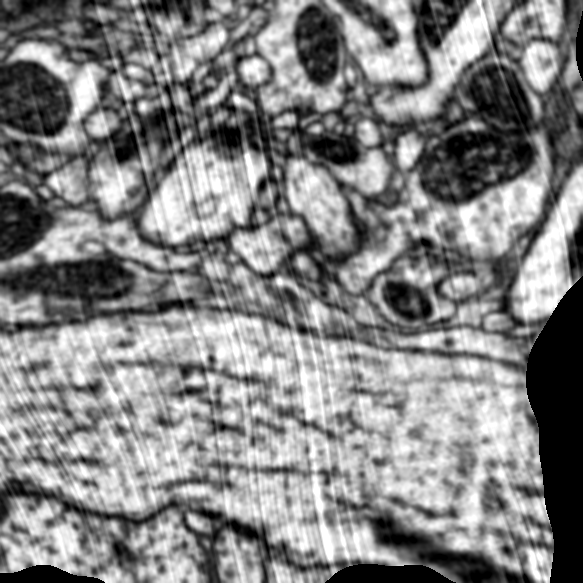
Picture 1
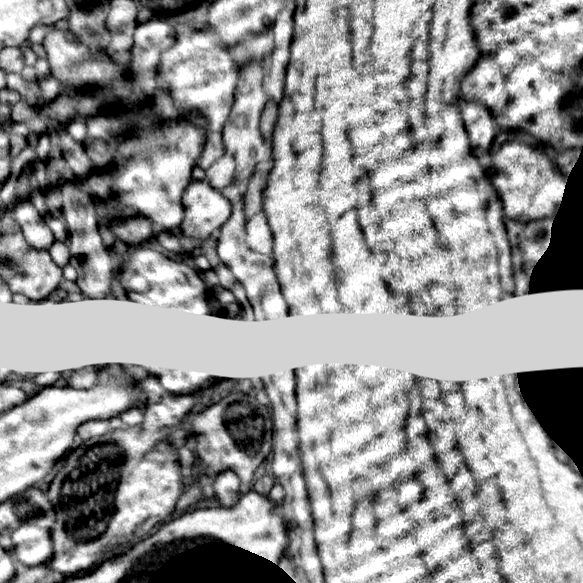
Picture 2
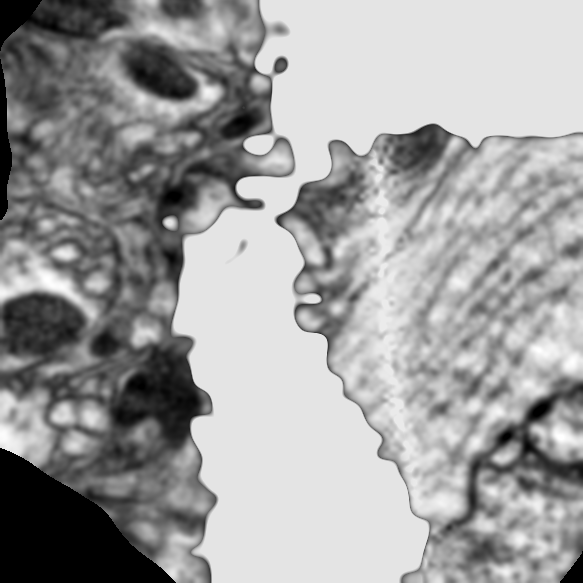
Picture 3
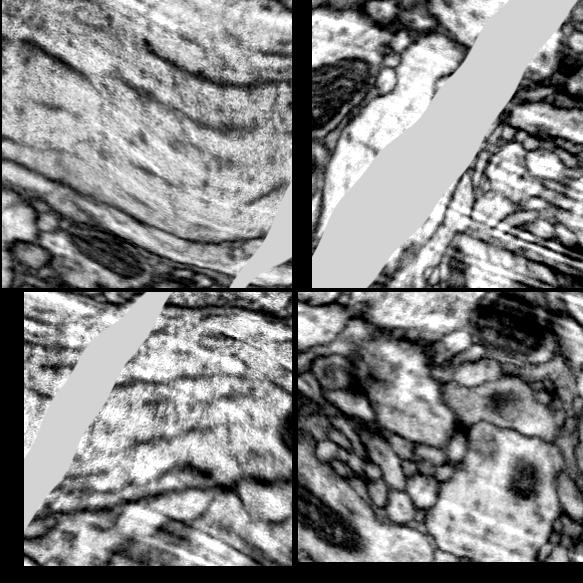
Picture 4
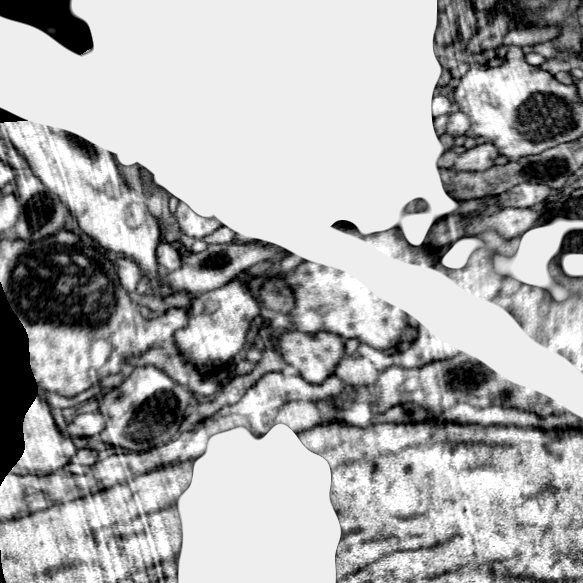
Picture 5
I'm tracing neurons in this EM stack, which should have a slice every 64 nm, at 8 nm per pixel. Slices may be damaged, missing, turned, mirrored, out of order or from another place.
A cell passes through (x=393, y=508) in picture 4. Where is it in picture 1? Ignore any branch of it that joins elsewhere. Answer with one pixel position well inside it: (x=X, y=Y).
(x=147, y=57)

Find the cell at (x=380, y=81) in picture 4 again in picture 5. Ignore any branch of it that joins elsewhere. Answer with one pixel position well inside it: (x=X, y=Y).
(x=127, y=273)

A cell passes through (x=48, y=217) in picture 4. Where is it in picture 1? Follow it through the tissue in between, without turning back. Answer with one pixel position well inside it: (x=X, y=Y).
(x=494, y=321)

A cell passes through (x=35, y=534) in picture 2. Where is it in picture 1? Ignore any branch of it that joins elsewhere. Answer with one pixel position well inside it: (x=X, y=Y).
(x=541, y=64)

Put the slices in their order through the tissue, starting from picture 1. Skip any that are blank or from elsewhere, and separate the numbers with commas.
1, 3, 5, 2, 4

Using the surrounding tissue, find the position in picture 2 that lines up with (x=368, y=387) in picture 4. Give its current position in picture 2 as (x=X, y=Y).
(x=100, y=105)

